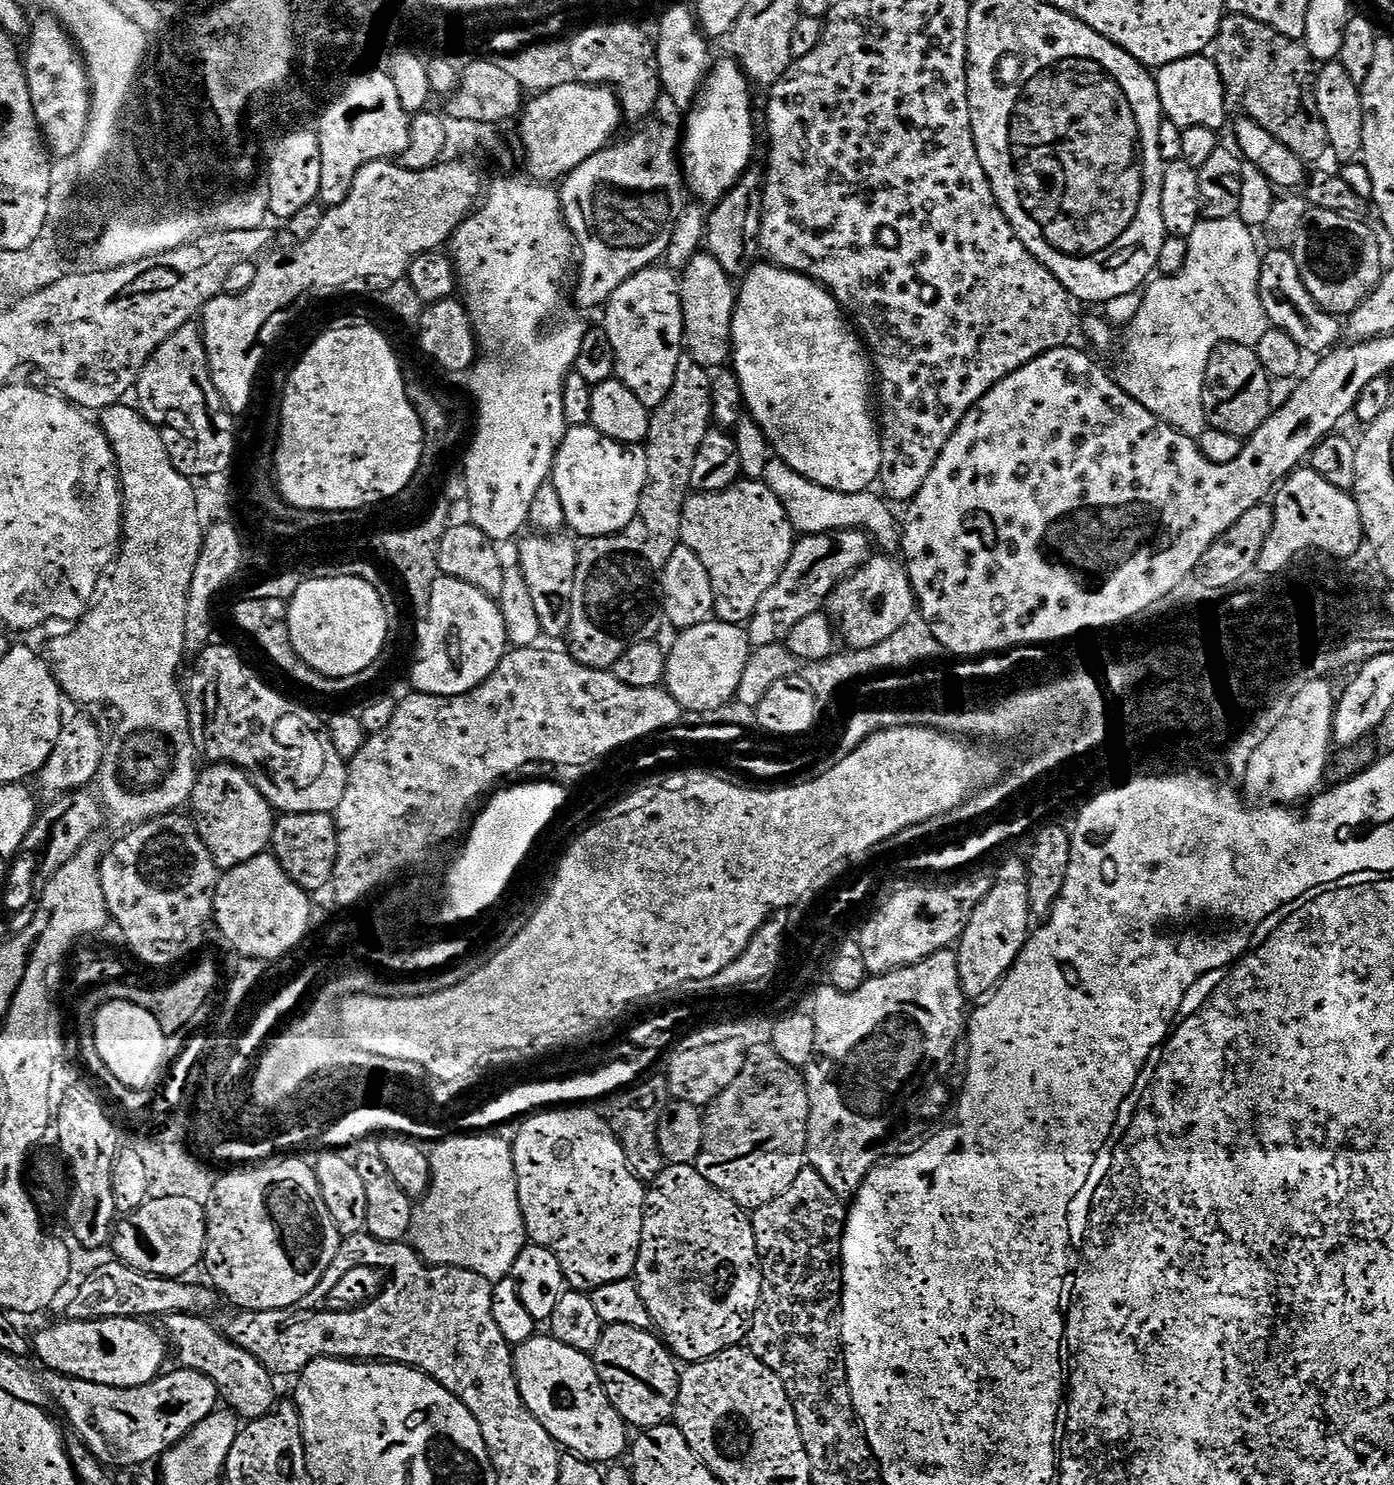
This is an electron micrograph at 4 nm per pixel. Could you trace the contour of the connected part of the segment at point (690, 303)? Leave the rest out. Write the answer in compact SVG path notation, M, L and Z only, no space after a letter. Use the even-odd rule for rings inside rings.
M697 252L696 257L682 269L680 300L684 306L686 348L690 358L700 367L715 370L729 363L733 353L732 319L736 313L737 299L738 288L733 277L728 275L722 262L718 262L711 252Z

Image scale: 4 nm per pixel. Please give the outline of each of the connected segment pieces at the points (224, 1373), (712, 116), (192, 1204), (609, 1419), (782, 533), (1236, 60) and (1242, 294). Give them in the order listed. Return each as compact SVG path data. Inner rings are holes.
M172 1313L165 1317L164 1330L170 1337L173 1347L174 1344L176 1346L179 1365L206 1374L219 1386L223 1399L232 1404L238 1400L238 1388L255 1388L254 1393L247 1396L246 1406L251 1410L251 1415L267 1415L277 1403L273 1373L261 1363L257 1356L237 1345L223 1331L221 1333L216 1330L208 1321L210 1320L205 1317L192 1314Z
M729 58L721 64L719 61L709 72L694 107L687 113L688 133L682 136L682 172L687 187L691 191L693 188L705 200L705 205L719 204L749 171L751 164L748 163L756 148L751 90L748 76L735 59Z
M150 1198L131 1216L118 1238L119 1259L130 1268L157 1278L181 1279L203 1263L209 1239L207 1207L190 1198Z
M537 1334L519 1345L514 1355L524 1404L557 1444L597 1466L611 1465L629 1451L629 1425L610 1402L589 1353L574 1350L574 1346L566 1346L550 1334Z
M744 478L724 492L701 492L684 503L679 543L685 544L690 550L688 552L700 560L709 572L715 600L714 616L722 624L743 625L751 619L764 594L778 582L790 562L793 545L797 540L797 533L782 502L774 490L758 480Z
M1228 14L1220 23L1215 48L1220 77L1227 91L1240 99L1249 119L1287 146L1299 160L1311 162L1329 155L1328 125L1316 109L1314 59L1301 41L1291 40L1254 18Z
M1197 223L1195 230L1186 240L1187 257L1184 260L1184 268L1180 271L1182 278L1177 278L1176 275L1161 275L1156 278L1158 280L1153 279L1143 289L1144 301L1140 300L1138 304L1142 310L1142 318L1148 318L1146 322L1148 332L1144 336L1150 340L1140 340L1138 346L1126 348L1126 358L1130 364L1130 376L1133 380L1125 379L1124 389L1135 400L1142 402L1142 406L1146 406L1146 410L1153 412L1159 420L1193 438L1199 438L1204 432L1209 431L1204 409L1204 383L1214 349L1226 343L1258 346L1270 331L1270 318L1262 318L1265 304L1258 304L1258 297L1261 296L1260 288L1254 288L1254 282L1260 282L1260 276L1254 274L1261 272L1262 256L1254 256L1258 242L1250 242L1250 237L1253 235L1244 232L1208 234L1208 226ZM1216 268L1226 268L1222 280L1226 282L1226 290L1220 290L1218 286L1208 286L1208 280L1212 278L1218 280L1218 274L1212 276Z

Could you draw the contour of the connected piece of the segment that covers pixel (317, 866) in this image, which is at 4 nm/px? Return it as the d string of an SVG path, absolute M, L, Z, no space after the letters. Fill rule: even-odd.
M310 812L281 815L272 830L270 848L288 876L305 892L315 894L319 888L333 883L340 854L340 834L331 815Z

